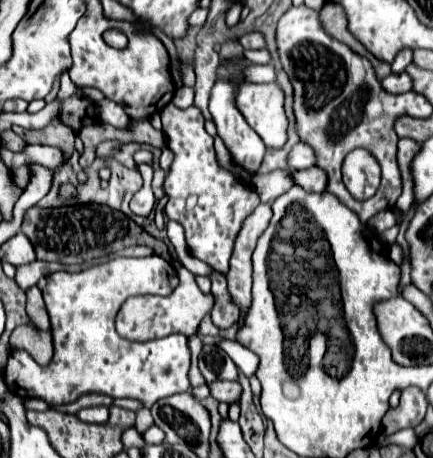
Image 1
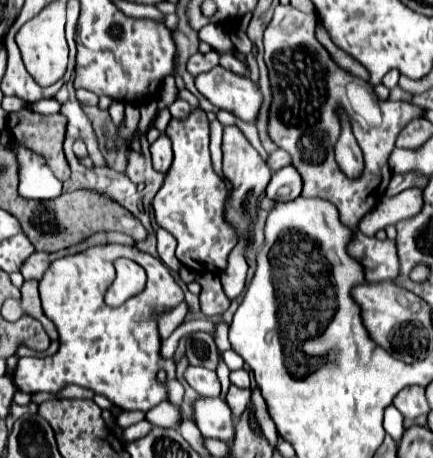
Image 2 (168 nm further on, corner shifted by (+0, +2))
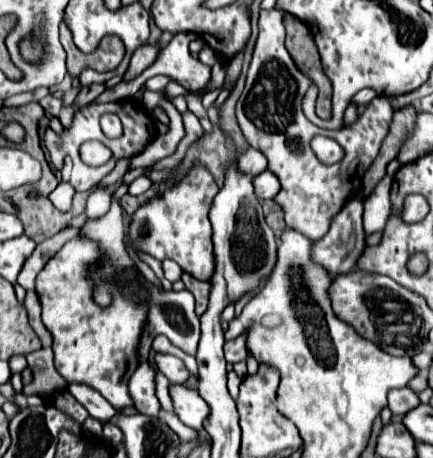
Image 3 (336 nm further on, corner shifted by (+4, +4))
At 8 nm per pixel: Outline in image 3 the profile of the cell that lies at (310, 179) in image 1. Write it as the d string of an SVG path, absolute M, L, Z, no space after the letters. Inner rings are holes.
M264 171L252 179L254 193L258 199L274 199L276 193L280 191L280 181L276 181L276 175Z

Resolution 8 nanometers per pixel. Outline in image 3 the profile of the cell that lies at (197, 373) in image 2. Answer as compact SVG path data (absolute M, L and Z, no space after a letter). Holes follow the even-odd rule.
M156 353L154 357L154 367L158 371L162 371L170 383L184 383L188 379L188 369L184 367L184 363L174 357L174 355L166 355L166 353Z

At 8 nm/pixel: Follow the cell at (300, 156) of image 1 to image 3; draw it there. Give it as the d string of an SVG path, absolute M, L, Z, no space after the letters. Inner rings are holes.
M246 149L242 155L238 155L236 159L236 167L240 173L246 173L246 175L258 175L262 171L266 171L266 161L264 161L264 155L260 155L260 151L256 149Z

